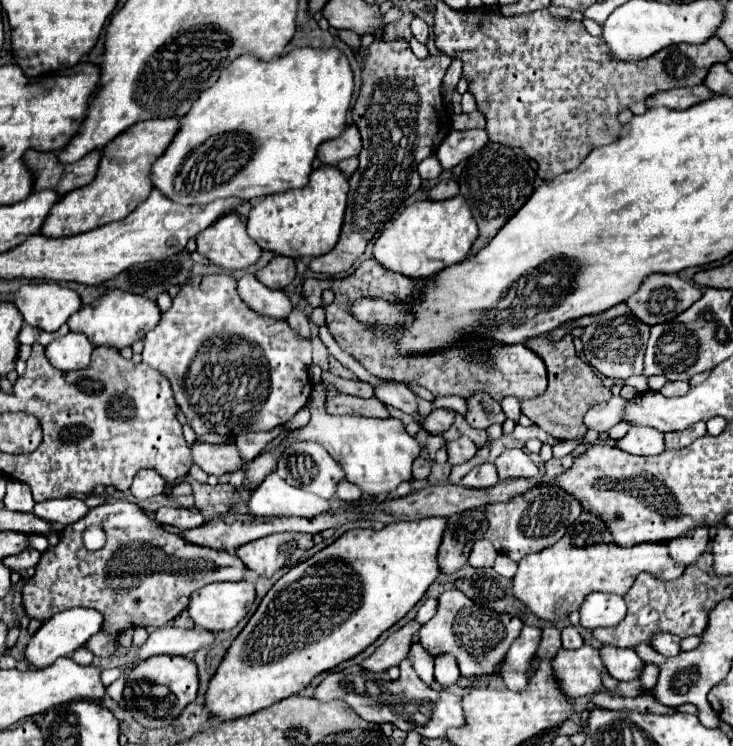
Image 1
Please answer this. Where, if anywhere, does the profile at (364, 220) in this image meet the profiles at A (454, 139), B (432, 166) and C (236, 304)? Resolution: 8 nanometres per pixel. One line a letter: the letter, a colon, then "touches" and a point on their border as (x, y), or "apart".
A: touches (441, 142)
B: touches (419, 164)
C: apart

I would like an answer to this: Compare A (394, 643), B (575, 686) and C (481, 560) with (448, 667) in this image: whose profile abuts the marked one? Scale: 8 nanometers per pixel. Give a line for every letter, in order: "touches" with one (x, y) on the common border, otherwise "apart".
A: apart
B: apart
C: apart

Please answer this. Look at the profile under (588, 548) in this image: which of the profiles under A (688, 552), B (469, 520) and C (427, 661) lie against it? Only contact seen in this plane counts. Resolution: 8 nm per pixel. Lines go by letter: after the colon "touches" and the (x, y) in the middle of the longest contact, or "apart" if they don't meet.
A: touches (672, 557)
B: apart
C: apart

